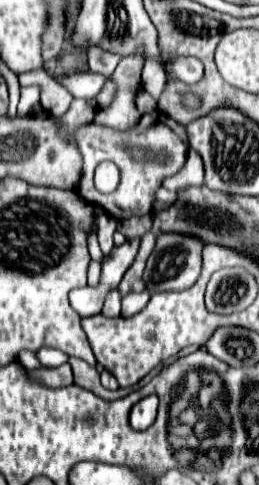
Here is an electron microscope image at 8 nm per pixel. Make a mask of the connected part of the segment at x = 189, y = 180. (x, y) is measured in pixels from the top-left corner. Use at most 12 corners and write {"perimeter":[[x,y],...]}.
{"perimeter":[[190,149],[184,169],[164,179],[166,189],[182,189],[204,183],[200,155]]}

